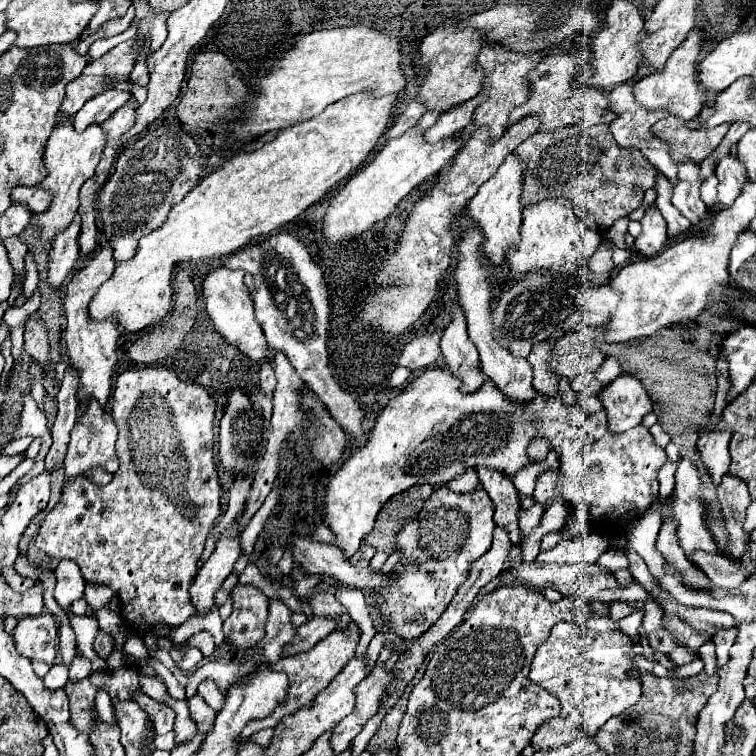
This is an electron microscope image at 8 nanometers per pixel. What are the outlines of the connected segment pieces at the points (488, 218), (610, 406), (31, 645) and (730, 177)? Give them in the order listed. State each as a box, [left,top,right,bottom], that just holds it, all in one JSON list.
[[467,153,523,265],[597,373,653,433],[15,613,57,665],[715,153,747,207]]

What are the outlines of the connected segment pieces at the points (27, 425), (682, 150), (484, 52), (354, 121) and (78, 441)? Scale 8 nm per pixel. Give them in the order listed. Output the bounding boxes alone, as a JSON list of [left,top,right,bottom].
[[13,391,51,487],[653,107,729,163],[473,43,541,139],[89,89,397,331],[65,397,119,479]]

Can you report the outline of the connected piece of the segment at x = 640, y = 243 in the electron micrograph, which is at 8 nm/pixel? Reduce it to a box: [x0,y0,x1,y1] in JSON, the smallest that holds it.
[635,203,667,255]

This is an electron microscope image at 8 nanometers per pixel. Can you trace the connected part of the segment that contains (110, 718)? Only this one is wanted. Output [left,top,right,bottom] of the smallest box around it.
[95,689,118,725]

